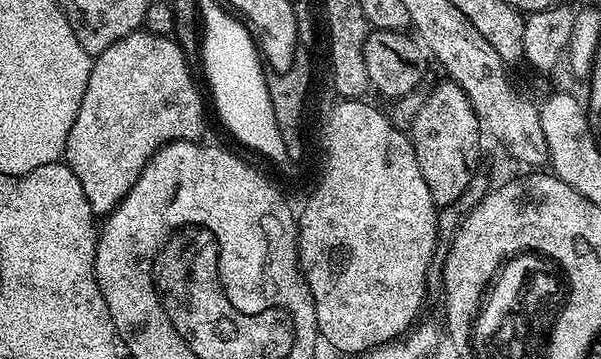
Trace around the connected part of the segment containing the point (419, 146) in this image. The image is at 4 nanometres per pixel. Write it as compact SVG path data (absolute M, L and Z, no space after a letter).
M452 82L444 83L434 83L430 87L429 96L419 114L415 114L411 129L415 158L419 162L423 182L427 182L427 190L431 190L431 198L438 209L455 202L455 198L467 190L471 175L469 155L483 137L482 126L465 91Z

